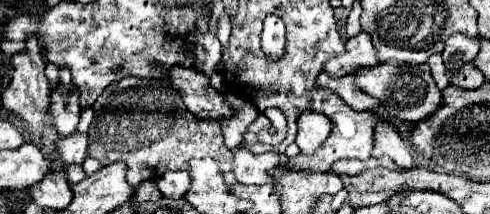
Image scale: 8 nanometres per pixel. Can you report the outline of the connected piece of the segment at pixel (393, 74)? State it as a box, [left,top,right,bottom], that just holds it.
[354,63,442,123]

